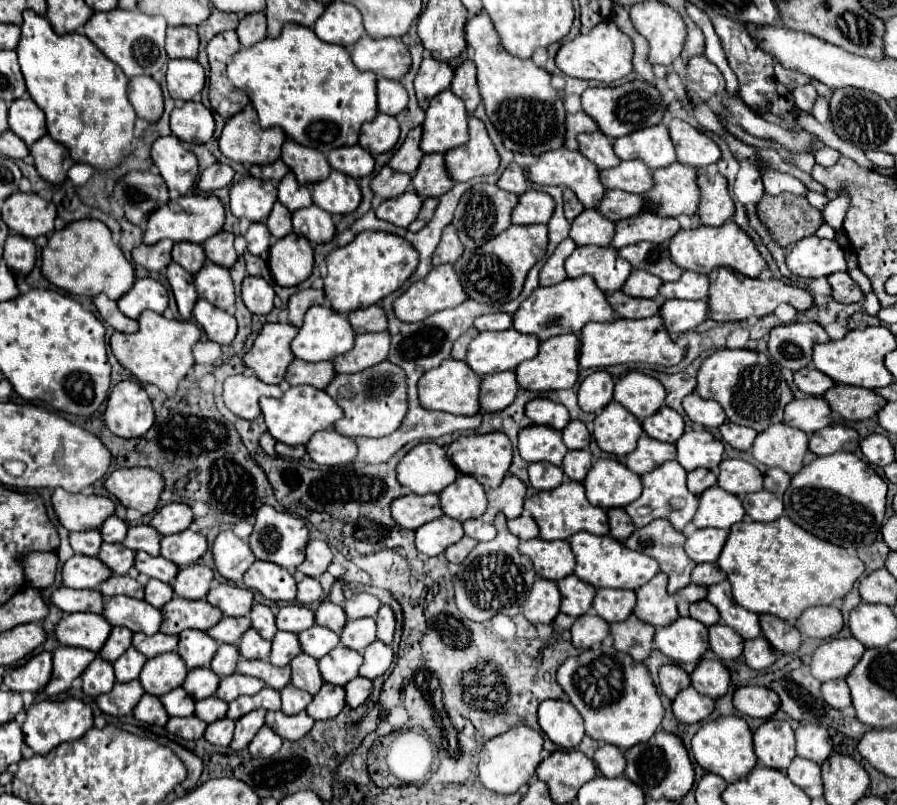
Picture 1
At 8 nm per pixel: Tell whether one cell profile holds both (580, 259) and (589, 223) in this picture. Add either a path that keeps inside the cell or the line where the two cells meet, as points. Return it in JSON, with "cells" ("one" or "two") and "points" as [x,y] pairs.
{"cells":"two","points":[[577,246],[611,246]]}

